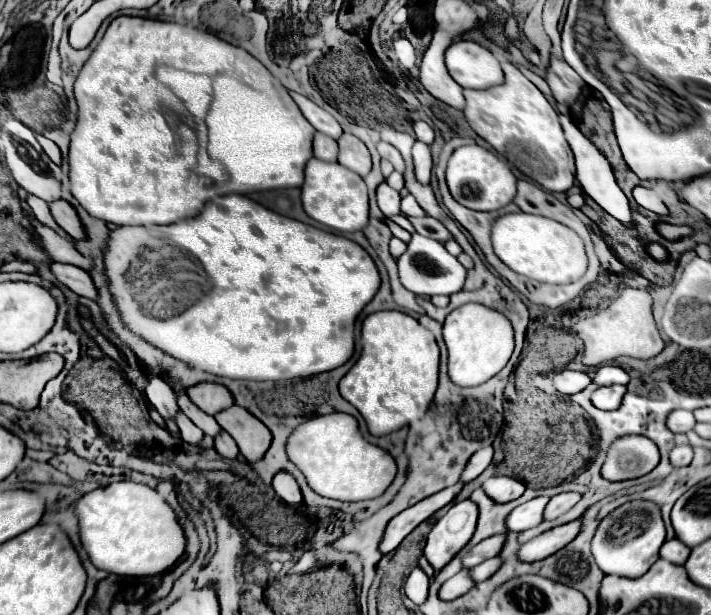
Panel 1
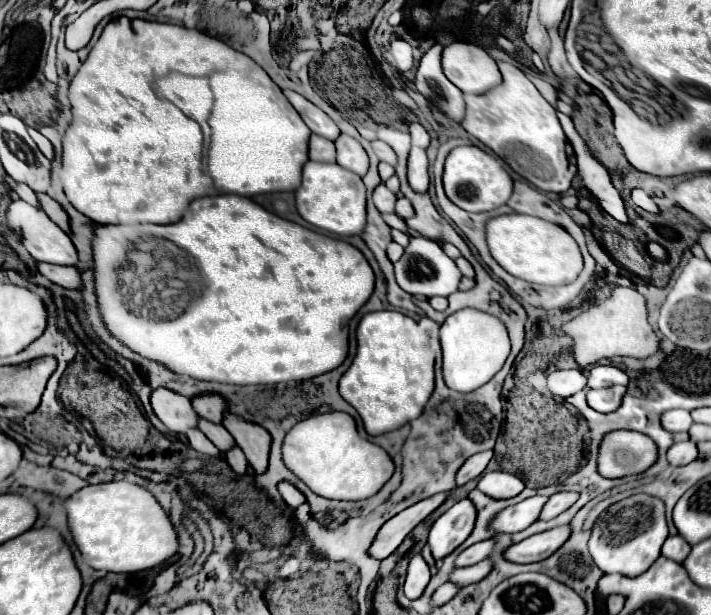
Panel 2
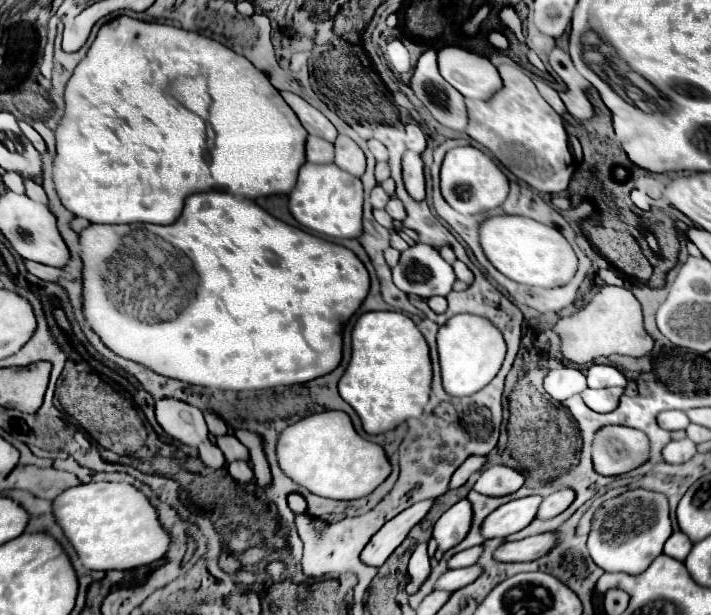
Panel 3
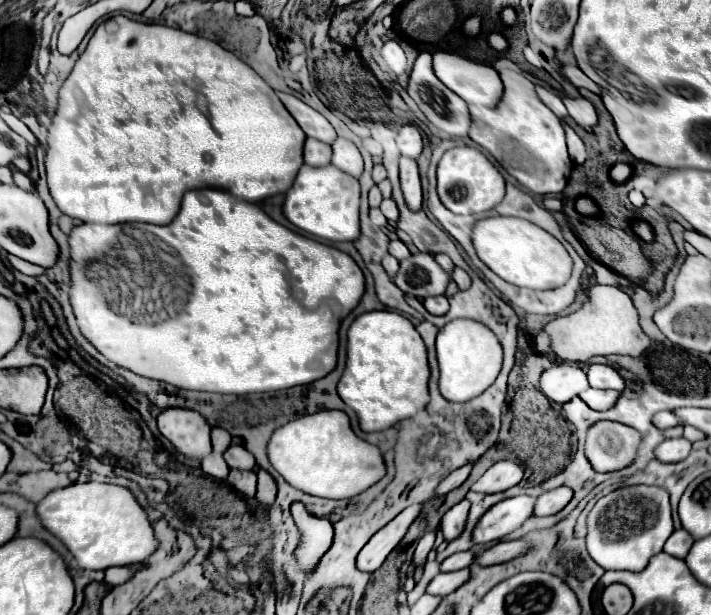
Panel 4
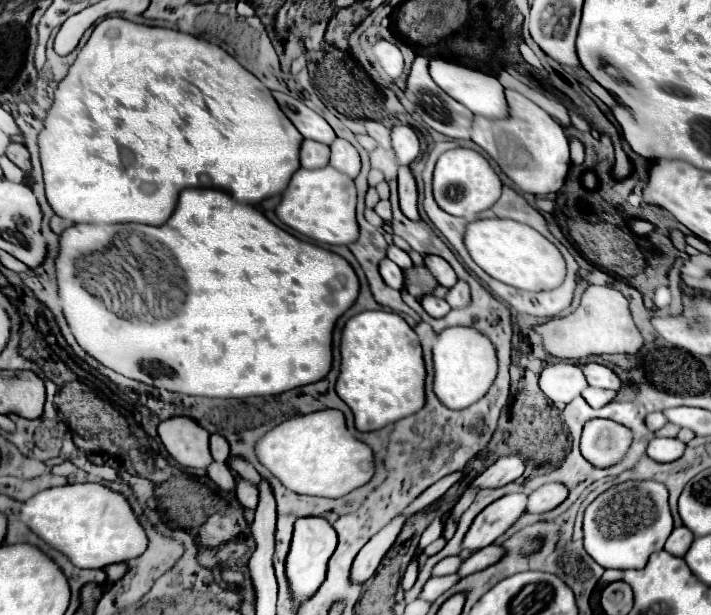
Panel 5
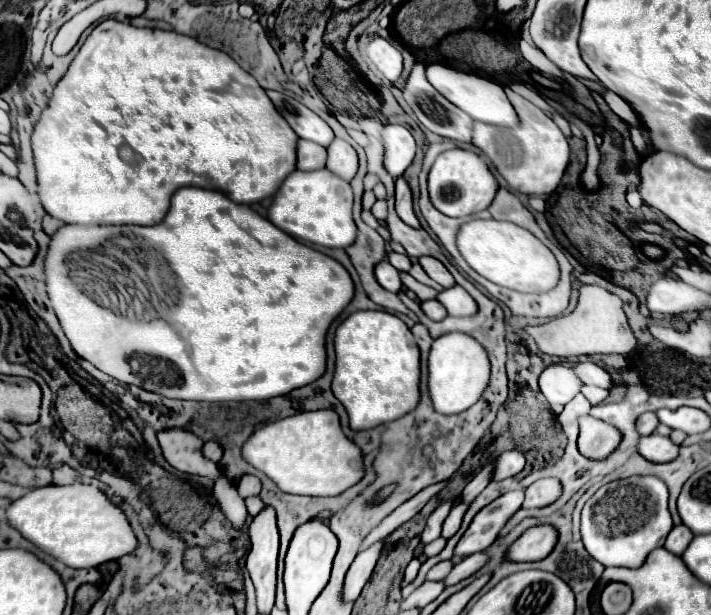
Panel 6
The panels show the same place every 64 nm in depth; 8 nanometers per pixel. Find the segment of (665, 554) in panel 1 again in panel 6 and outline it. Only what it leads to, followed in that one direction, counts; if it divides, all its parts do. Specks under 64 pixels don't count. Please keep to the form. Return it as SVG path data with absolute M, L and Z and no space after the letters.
M684 524L674 526L674 528L670 530L670 534L668 534L668 538L666 538L664 548L666 548L668 552L672 552L672 554L680 556L680 554L688 548L688 544L690 544L690 540L692 540L692 538L694 538L694 534L692 534Z

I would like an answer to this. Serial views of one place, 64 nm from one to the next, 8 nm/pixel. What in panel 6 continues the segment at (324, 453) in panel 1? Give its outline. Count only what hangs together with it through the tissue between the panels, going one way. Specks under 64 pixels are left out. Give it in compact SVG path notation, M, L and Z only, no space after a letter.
M334 410L300 412L266 424L250 434L240 452L250 466L264 472L282 492L288 494L336 496L364 476L360 448L342 434Z

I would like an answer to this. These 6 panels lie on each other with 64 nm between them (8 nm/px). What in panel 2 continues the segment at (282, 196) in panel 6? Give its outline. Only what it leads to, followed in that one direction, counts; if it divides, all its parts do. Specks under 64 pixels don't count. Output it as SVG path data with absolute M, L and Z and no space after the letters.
M306 162L302 170L302 184L296 190L296 210L312 226L336 236L362 234L366 224L366 188L362 178L338 164Z

